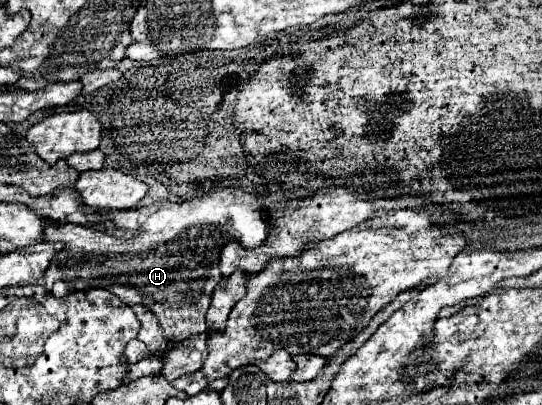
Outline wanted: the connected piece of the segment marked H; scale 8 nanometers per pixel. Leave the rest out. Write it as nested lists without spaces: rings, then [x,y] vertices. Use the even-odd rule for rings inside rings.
[[[231,187],[183,203],[163,201],[163,203],[151,203],[135,211],[109,211],[109,217],[121,229],[139,229],[139,237],[133,237],[131,241],[119,241],[109,233],[99,233],[93,227],[75,225],[75,223],[49,225],[45,229],[45,237],[43,237],[45,241],[63,241],[67,245],[63,253],[55,255],[55,261],[51,263],[51,281],[45,281],[45,287],[51,289],[51,285],[57,279],[63,279],[81,291],[103,287],[115,293],[127,305],[133,303],[147,305],[149,309],[155,309],[155,315],[159,317],[165,337],[169,341],[185,341],[191,335],[199,335],[207,331],[205,313],[211,303],[211,293],[217,287],[217,281],[213,281],[213,267],[217,267],[219,249],[223,241],[235,237],[243,241],[243,245],[249,249],[261,245],[263,237],[267,237],[267,221],[261,213],[261,197]]]

